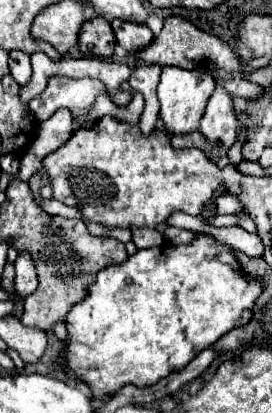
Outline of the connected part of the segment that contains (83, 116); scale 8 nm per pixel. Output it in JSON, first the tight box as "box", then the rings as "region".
{"box":[28,76,108,128],"region":[[[54,76],[48,80],[46,90],[28,102],[28,108],[40,122],[48,120],[58,108],[68,108],[80,128],[92,128],[94,120],[88,120],[88,112],[100,94],[108,94],[100,80]]]}

